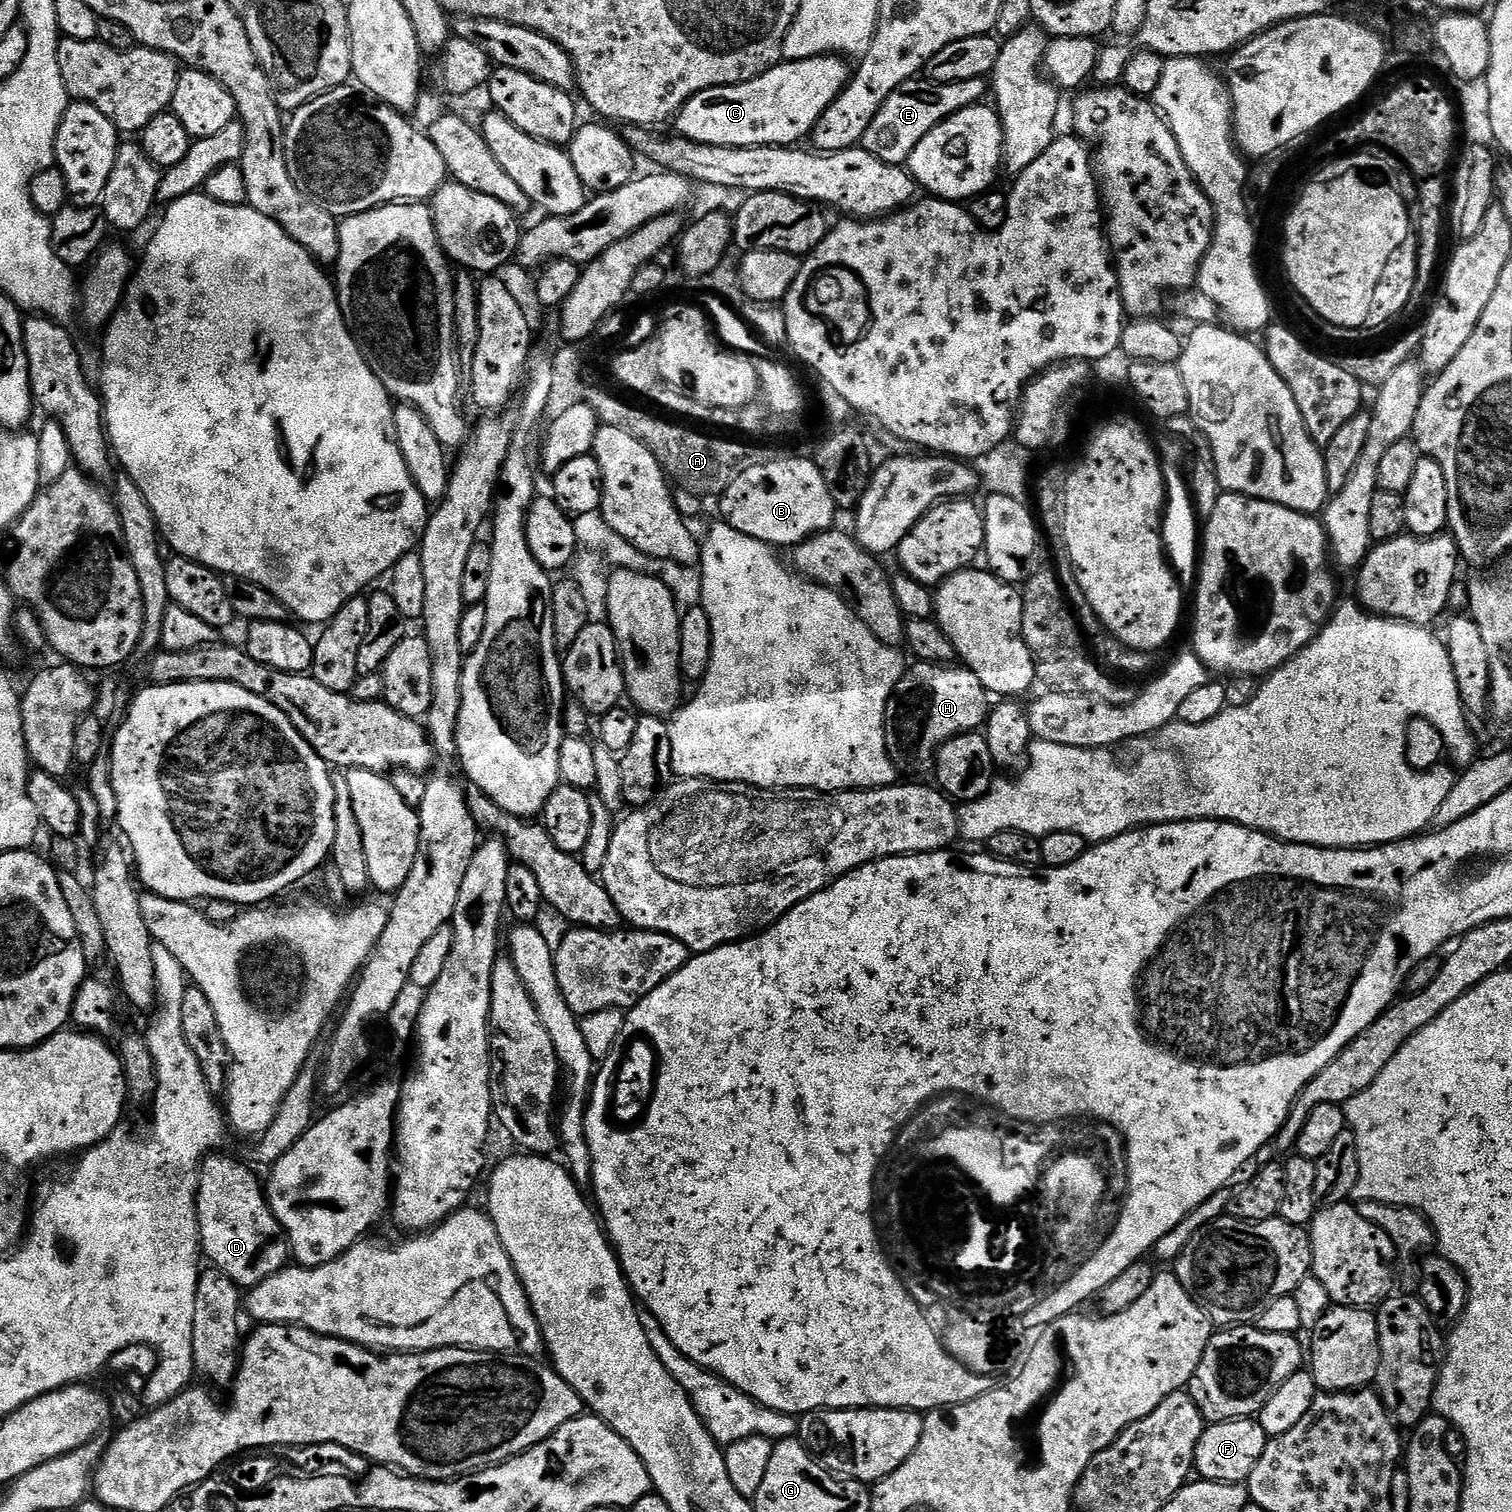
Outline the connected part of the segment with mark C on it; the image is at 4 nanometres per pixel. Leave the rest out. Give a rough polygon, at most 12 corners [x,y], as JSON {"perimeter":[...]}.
{"perimeter":[[849,61],[781,62],[702,90],[675,131],[710,146],[796,146]]}

